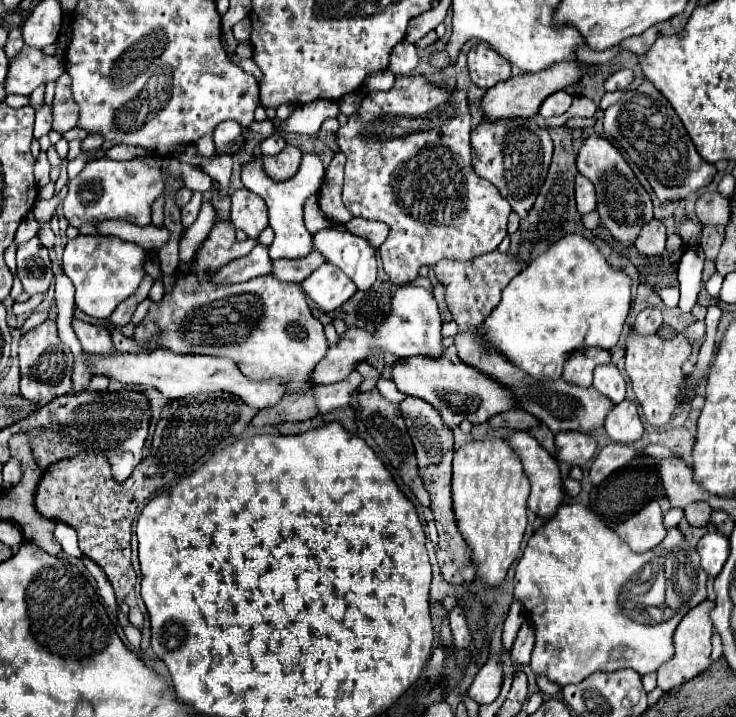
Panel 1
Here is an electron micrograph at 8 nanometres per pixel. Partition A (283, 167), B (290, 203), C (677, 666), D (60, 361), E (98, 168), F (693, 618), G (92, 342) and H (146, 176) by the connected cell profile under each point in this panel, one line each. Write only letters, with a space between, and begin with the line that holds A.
A
B
C F
D
E H
G

